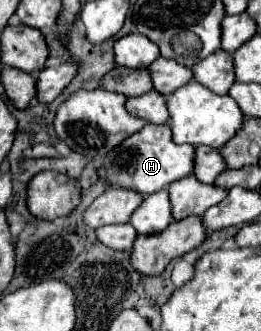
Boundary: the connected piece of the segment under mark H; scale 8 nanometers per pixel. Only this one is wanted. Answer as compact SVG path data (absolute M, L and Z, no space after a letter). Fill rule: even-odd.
M147 125L139 133L125 139L119 147L115 147L107 157L105 165L99 169L99 175L103 175L113 187L125 187L139 191L143 195L161 191L165 185L183 179L193 173L195 163L195 147L189 145L177 145L173 143L173 137L169 135L169 125Z

